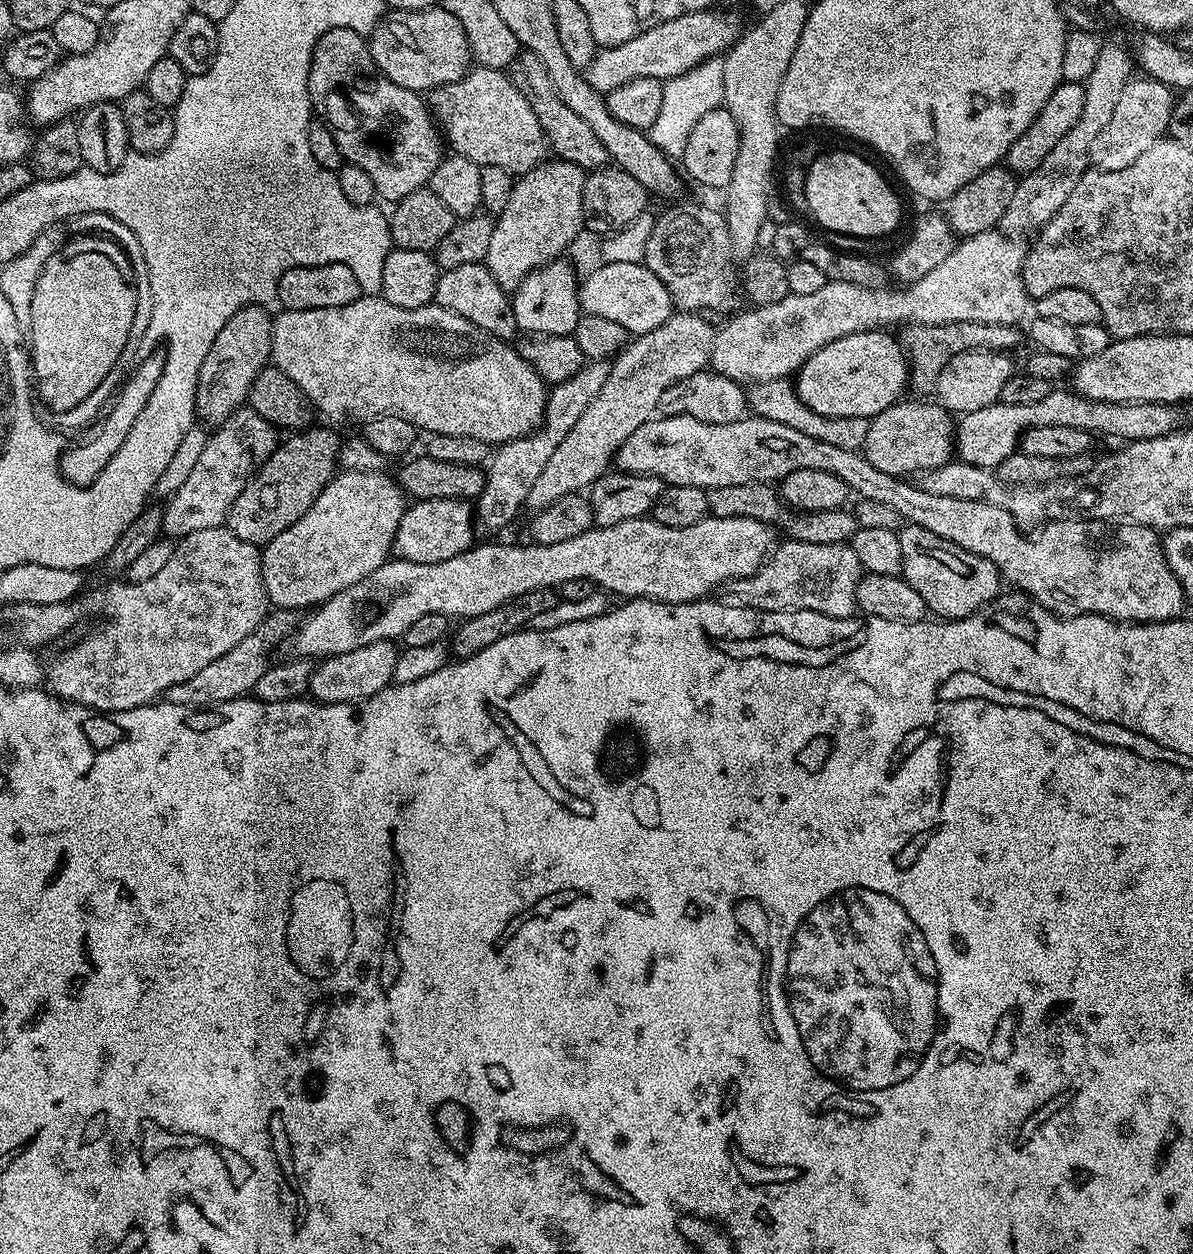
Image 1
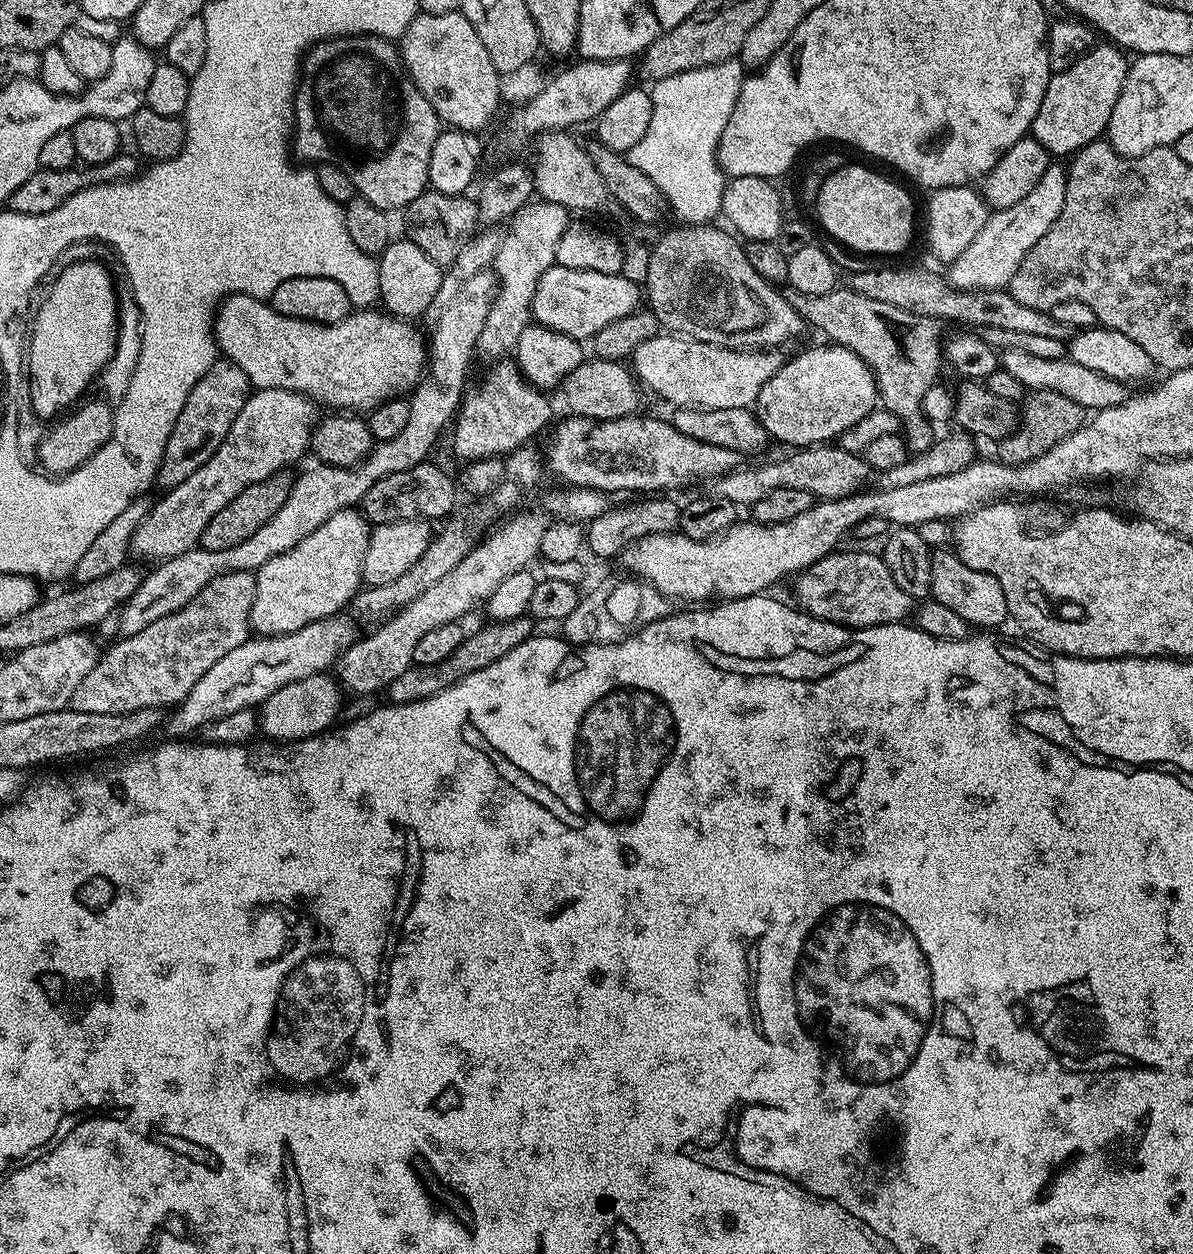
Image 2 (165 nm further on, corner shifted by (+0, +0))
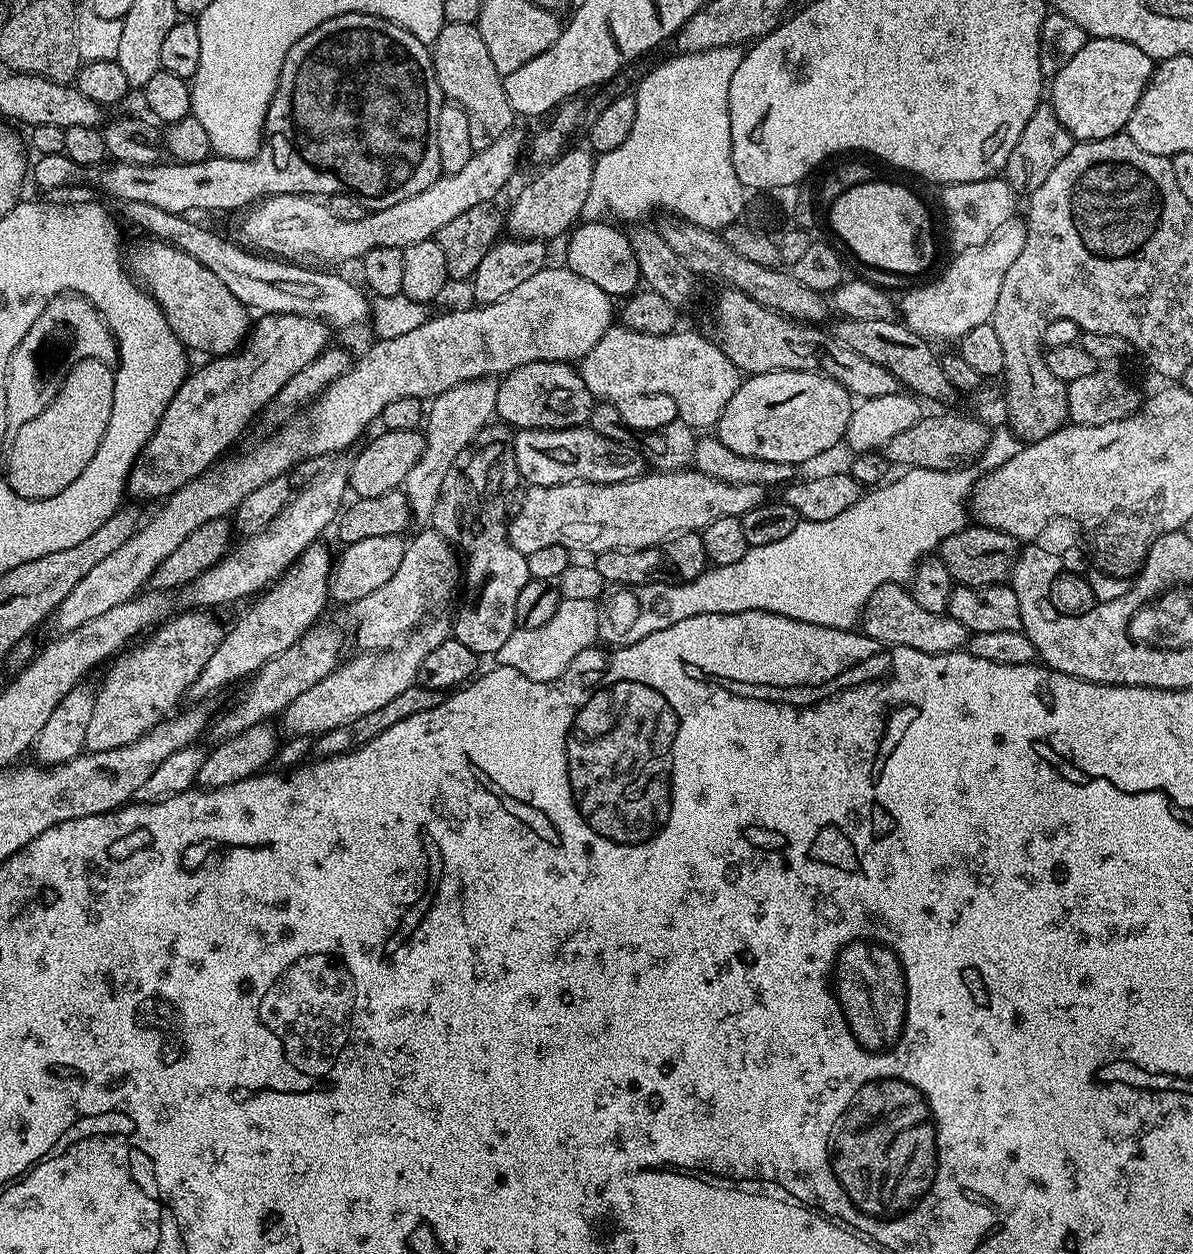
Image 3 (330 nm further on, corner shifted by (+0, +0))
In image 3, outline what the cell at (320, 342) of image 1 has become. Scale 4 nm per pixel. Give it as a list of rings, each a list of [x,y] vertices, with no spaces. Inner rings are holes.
[[[144,242],[132,253],[127,253],[130,275],[143,291],[156,299],[170,330],[193,353],[209,352],[209,357],[230,356],[245,343],[250,332],[249,309],[245,308],[211,270],[206,270],[202,262],[190,258],[181,248],[163,242]]]

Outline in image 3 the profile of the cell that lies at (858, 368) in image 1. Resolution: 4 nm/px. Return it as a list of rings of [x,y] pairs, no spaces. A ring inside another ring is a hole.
[[[757,372],[741,379],[738,390],[734,390],[734,398],[730,398],[730,402],[726,402],[726,410],[722,410],[720,421],[714,426],[714,435],[716,439],[722,442],[722,446],[727,446],[728,449],[734,450],[734,454],[742,454],[746,458],[765,460],[766,462],[803,466],[807,460],[812,460],[815,456],[820,456],[823,452],[830,451],[839,440],[841,443],[845,439],[853,407],[854,397],[852,393],[846,391],[837,380],[832,380],[829,376],[819,372]]]

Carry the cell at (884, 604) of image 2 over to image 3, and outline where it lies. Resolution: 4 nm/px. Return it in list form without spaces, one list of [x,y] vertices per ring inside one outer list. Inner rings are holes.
[[[883,584],[878,586],[878,590],[874,590],[864,607],[862,632],[871,640],[877,640],[889,648],[910,646],[926,654],[959,652],[967,645],[970,635],[968,628],[962,626],[962,622],[958,622],[953,616],[935,616],[930,614],[930,610],[922,610],[922,606],[914,602],[911,591],[898,584]]]

